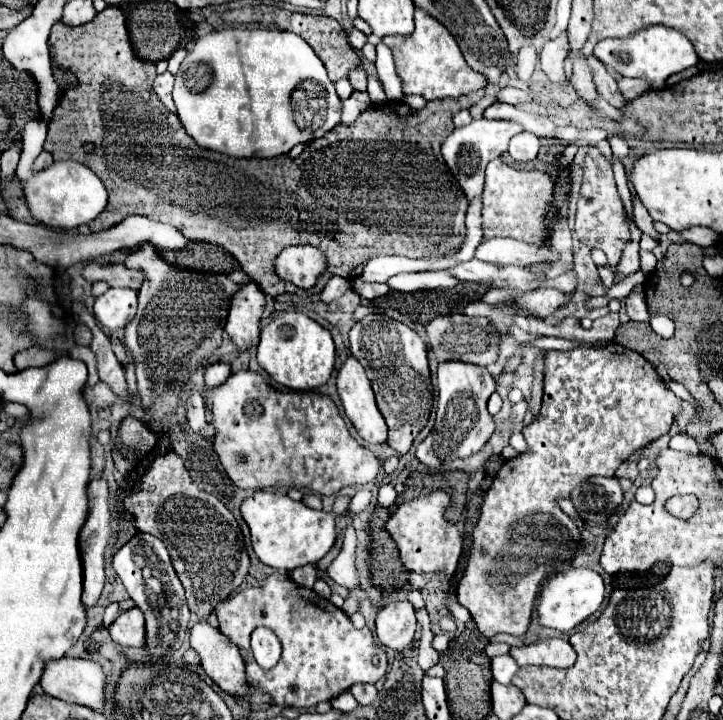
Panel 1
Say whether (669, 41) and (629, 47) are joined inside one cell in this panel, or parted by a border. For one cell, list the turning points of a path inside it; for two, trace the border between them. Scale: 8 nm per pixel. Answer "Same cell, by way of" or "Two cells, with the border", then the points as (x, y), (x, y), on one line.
Same cell, by way of (633, 47)

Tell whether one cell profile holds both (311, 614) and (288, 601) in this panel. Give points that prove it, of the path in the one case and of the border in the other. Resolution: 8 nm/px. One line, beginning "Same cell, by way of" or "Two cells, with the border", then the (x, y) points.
Same cell, by way of (300, 607)

